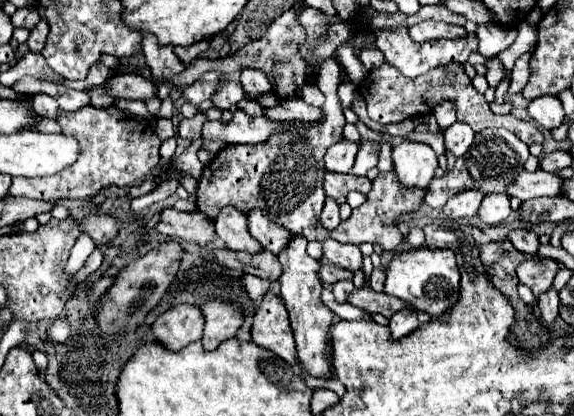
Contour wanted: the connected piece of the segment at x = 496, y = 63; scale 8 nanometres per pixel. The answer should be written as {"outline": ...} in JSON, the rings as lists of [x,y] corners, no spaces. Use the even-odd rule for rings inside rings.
{"outline":[[[498,57],[490,58],[485,64],[487,67],[486,79],[490,87],[496,88],[496,81],[498,77],[502,77],[505,67]]]}

